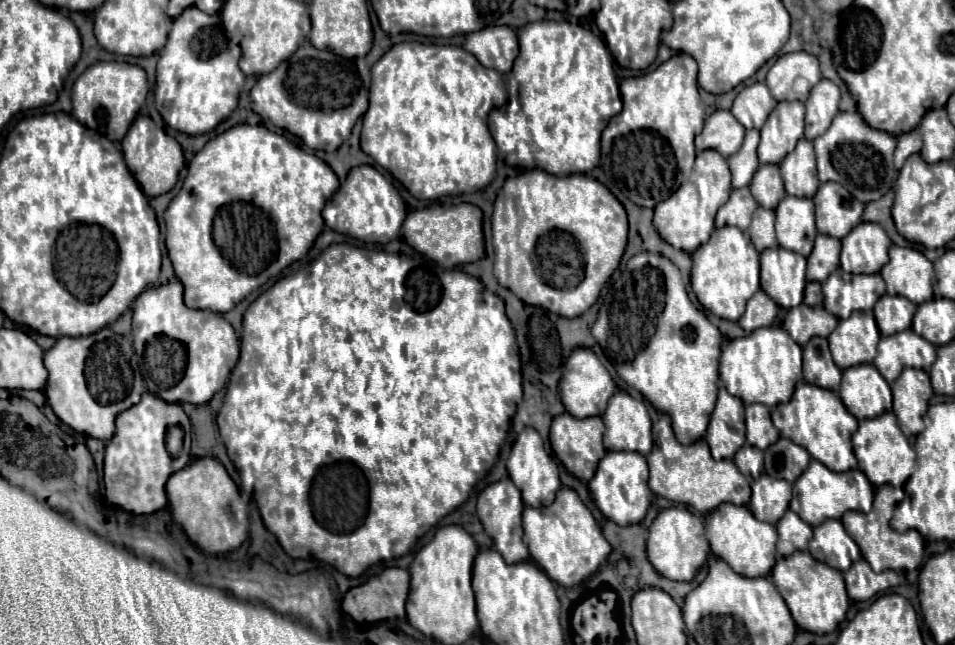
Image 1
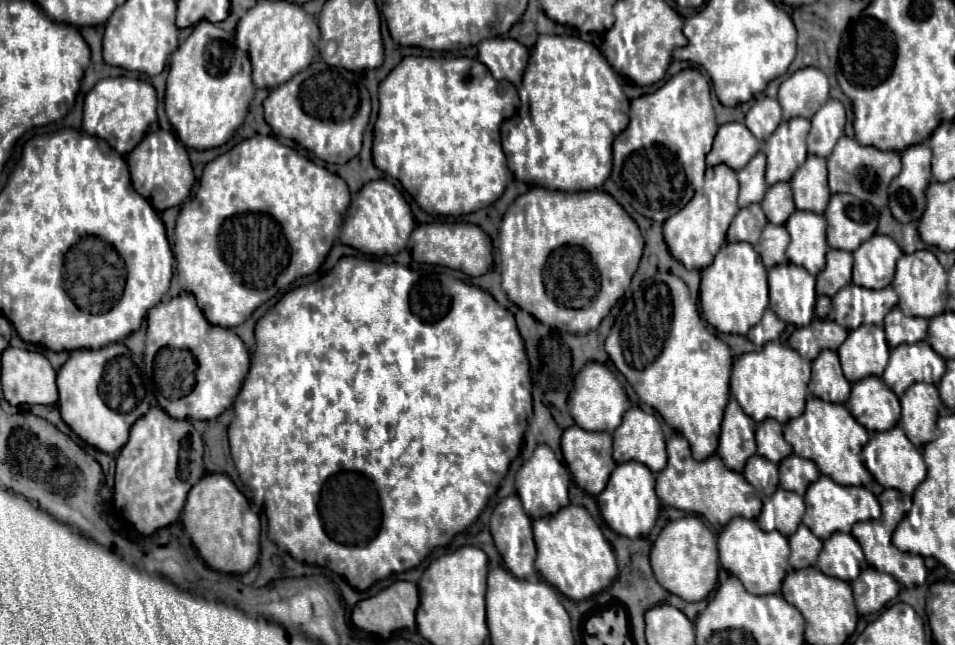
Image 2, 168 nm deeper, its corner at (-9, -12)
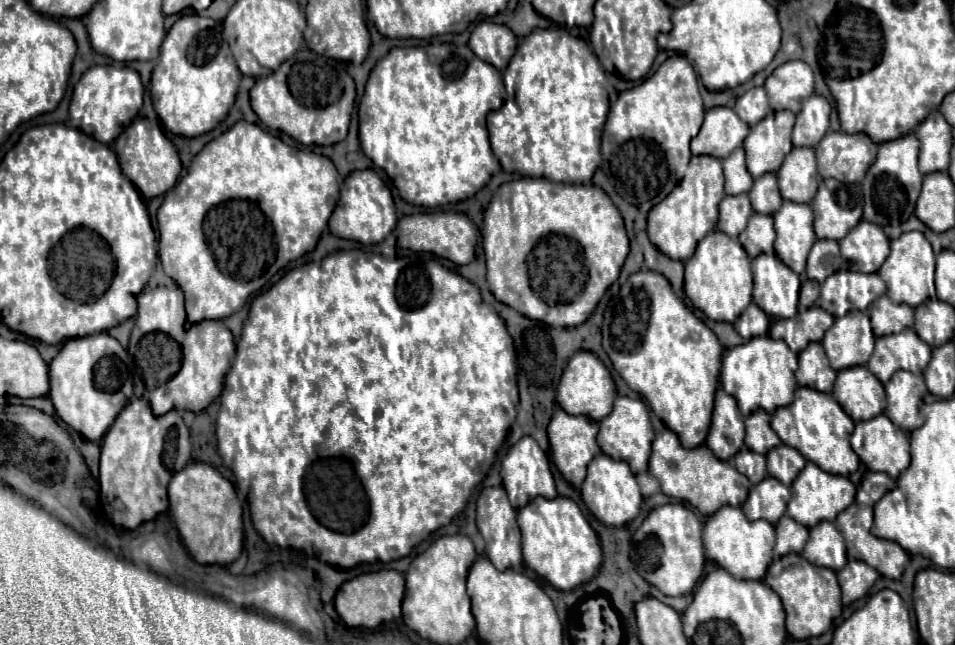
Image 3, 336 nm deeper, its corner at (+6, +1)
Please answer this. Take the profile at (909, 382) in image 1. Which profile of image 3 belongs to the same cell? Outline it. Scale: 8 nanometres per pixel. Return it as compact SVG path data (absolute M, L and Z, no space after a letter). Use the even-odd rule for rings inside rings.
M896 371L886 383L884 415L904 431L914 431L924 425L920 419L920 403L928 393L924 377L910 371Z

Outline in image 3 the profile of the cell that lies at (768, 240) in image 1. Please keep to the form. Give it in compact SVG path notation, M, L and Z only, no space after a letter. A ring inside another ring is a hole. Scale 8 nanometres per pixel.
M754 213L750 219L748 219L748 225L742 233L744 241L744 251L748 253L748 257L758 257L760 253L774 253L774 223L772 223L772 217L770 215L760 215L760 213Z

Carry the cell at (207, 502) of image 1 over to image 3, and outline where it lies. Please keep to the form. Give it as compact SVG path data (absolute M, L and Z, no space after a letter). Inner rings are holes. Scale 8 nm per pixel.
M190 463L176 473L168 485L170 515L190 555L202 565L230 565L242 553L242 519L236 491L208 463Z

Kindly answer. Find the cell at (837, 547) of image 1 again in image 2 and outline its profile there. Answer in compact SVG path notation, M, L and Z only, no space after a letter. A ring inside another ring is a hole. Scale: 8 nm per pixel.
M839 532L823 542L817 568L827 576L853 582L859 576L863 562L865 558L859 542L851 534Z

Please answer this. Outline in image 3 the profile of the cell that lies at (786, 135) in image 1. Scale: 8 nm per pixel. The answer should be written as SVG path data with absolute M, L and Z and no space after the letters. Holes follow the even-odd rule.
M772 111L752 127L750 135L744 139L748 171L752 177L776 173L780 169L784 157L792 151L792 125L792 113Z

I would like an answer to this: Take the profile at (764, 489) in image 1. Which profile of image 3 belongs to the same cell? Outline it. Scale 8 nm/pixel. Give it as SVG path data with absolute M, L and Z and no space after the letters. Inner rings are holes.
M766 477L764 481L760 481L750 489L750 495L742 505L742 511L750 521L764 519L776 525L776 521L786 513L788 501L790 501L790 487L776 481L774 477Z

